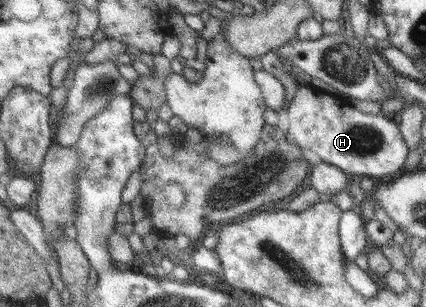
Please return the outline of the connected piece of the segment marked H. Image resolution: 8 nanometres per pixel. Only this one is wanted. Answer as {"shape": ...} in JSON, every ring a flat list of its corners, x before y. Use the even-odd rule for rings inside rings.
{"shape":[[311,86,297,88,287,109,287,133,294,145,310,149,320,161,334,165,342,172,373,180,402,170,409,149,400,135,396,117,362,113,342,96,318,91]]}

